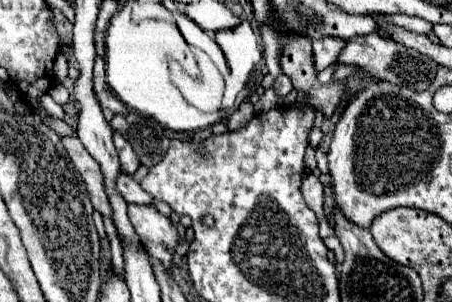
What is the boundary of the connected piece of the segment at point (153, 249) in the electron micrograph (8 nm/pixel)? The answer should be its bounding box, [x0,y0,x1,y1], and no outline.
[127,205,177,267]

